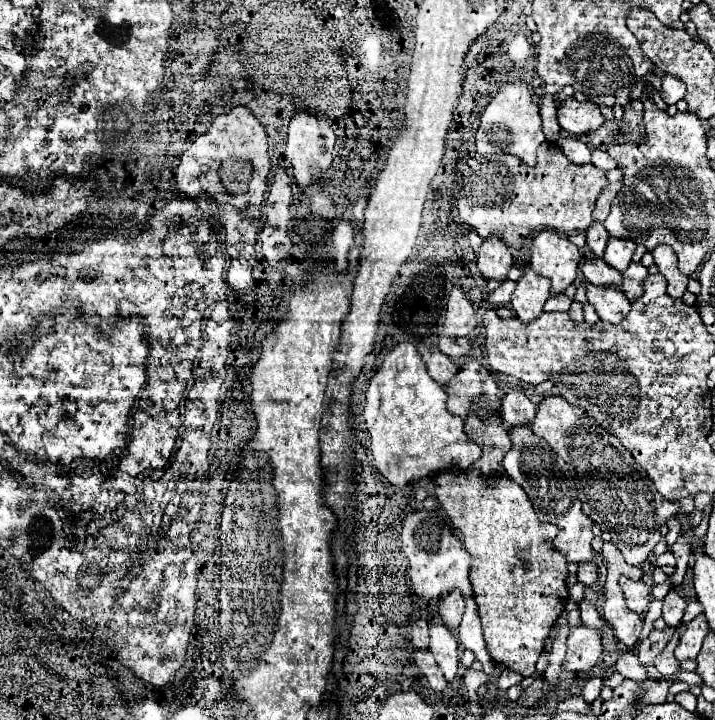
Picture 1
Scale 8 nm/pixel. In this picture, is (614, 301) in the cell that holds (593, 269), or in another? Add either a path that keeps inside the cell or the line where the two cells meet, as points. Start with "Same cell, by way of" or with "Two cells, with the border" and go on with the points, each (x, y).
Two cells, with the border (586, 284), (590, 283), (597, 287), (614, 287), (617, 289), (622, 289)

